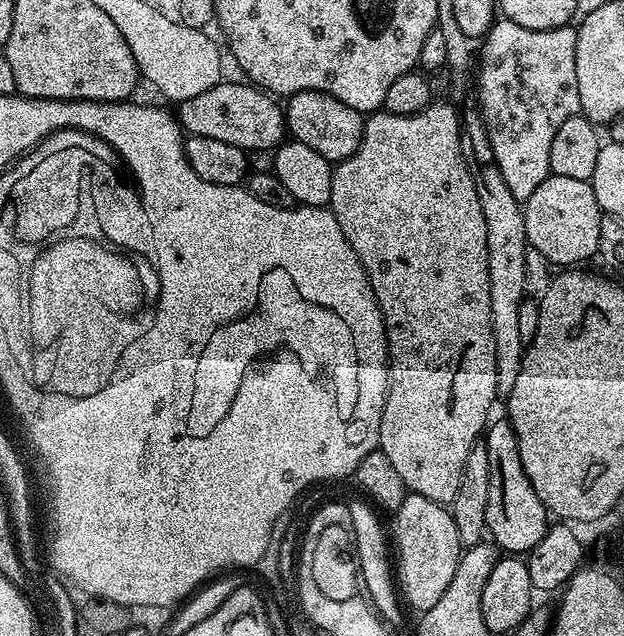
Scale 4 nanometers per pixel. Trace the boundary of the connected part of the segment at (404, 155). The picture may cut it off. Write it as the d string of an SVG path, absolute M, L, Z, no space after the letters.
M432 103L413 115L393 115L386 111L376 111L364 120L361 143L349 159L338 162L333 169L333 191L331 192L331 214L341 223L341 232L349 239L349 247L357 255L367 272L373 295L383 316L383 326L387 336L387 356L389 358L389 384L385 407L381 411L381 431L377 448L391 460L394 469L401 475L408 493L425 495L433 503L450 506L461 484L461 471L465 471L465 459L476 441L484 436L492 416L491 404L499 393L497 387L497 355L493 343L493 327L489 311L489 267L487 266L487 228L485 215L481 211L481 199L477 199L477 187L463 154L463 134L461 113L451 105Z

